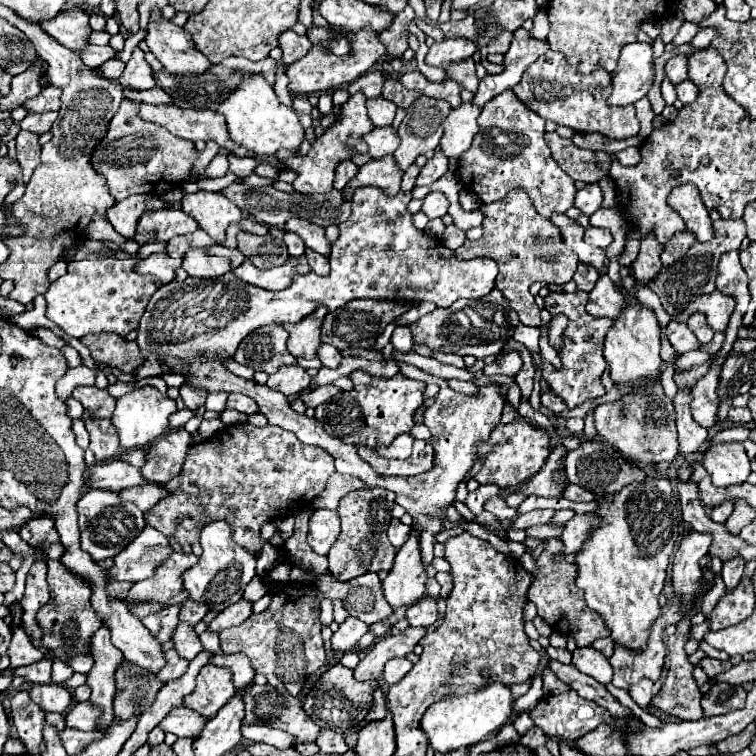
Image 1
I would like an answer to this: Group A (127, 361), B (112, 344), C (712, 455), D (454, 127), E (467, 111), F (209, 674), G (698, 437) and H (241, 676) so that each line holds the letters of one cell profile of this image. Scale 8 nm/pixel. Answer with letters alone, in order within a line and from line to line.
A B
C
D E
F
G
H

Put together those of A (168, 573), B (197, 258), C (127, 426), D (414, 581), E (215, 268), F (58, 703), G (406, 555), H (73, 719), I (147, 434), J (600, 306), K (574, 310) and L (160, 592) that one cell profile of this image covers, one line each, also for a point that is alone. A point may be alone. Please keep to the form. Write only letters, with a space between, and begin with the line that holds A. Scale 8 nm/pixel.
A L
B E
C I
D G
F
H
J
K

